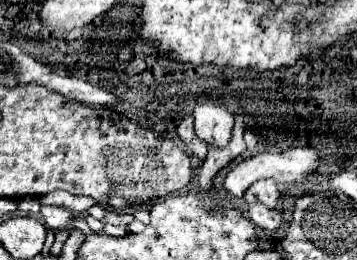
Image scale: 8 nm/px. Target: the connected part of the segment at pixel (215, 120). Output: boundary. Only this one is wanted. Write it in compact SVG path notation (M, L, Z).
M202 100L194 108L196 136L214 148L224 148L232 138L234 116L216 100Z

